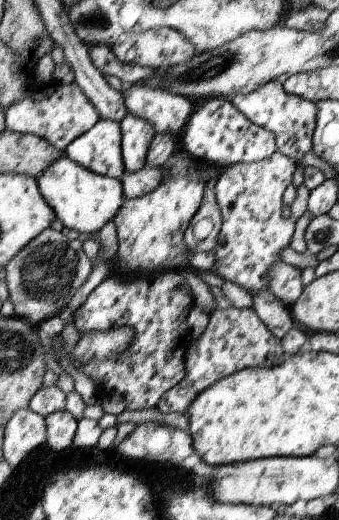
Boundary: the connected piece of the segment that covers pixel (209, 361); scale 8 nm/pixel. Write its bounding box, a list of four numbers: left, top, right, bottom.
[156,308,286,416]

